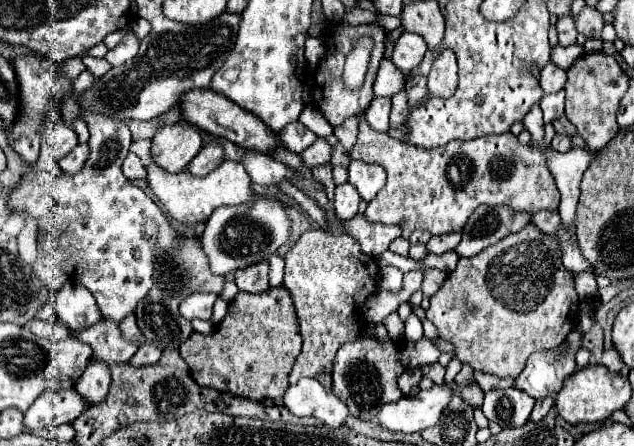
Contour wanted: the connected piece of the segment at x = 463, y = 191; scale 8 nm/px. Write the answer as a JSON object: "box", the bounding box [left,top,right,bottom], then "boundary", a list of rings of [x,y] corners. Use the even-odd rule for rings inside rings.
{"box":[348,114,560,238],"boundary":[[[360,114],[358,138],[348,156],[384,166],[388,174],[386,184],[368,204],[366,214],[370,222],[398,224],[404,238],[410,238],[418,228],[430,234],[458,232],[480,204],[506,204],[516,212],[530,214],[540,210],[556,212],[560,204],[560,194],[544,162],[544,154],[534,146],[522,146],[512,132],[466,142],[456,140],[426,150],[394,140],[386,132],[372,130],[364,114]]]}

